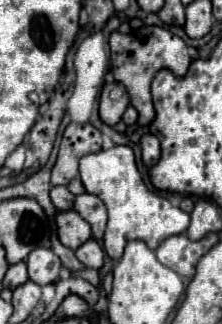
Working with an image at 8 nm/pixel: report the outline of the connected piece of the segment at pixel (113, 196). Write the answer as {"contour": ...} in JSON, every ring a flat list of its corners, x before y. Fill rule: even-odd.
{"contour":[[113,146,111,150,87,154,85,158,81,158,79,172,85,190,99,196,109,210,109,224,103,236,103,248,115,262,121,258,127,240,141,240,151,250,155,250,165,238,183,234,187,230,189,214,173,206,167,198,161,198,147,190,135,166,135,154,129,146]]}

